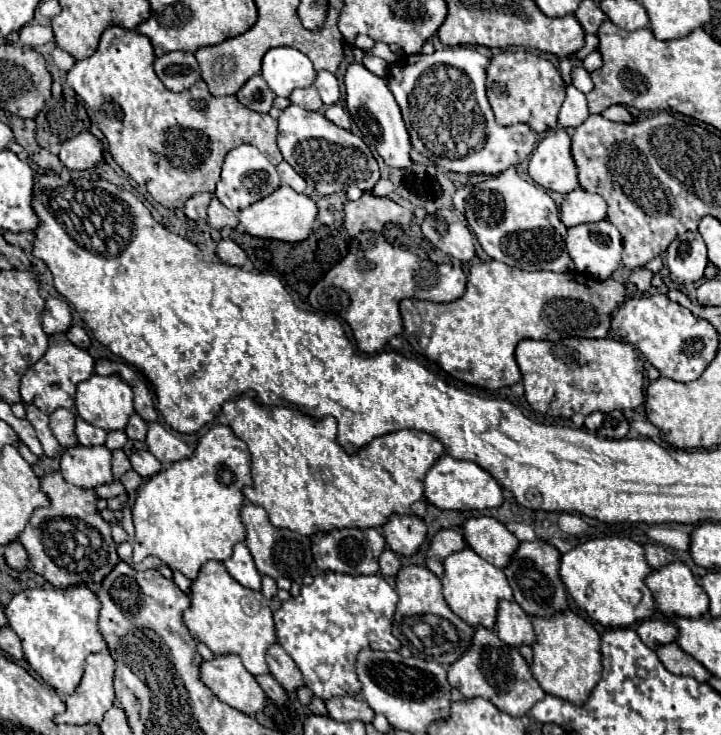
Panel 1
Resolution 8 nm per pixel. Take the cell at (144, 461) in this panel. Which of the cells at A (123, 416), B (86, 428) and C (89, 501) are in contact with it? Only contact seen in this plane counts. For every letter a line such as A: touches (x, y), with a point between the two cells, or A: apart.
A: apart
B: apart
C: apart

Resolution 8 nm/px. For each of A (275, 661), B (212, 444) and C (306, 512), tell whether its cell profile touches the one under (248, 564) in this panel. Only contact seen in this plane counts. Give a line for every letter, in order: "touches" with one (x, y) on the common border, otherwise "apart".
A: apart
B: touches (233, 550)
C: apart

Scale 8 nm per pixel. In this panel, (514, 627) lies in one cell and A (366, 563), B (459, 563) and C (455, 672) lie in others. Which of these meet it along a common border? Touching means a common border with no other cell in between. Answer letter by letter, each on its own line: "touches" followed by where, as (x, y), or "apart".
A: apart
B: touches (498, 609)
C: touches (502, 640)

